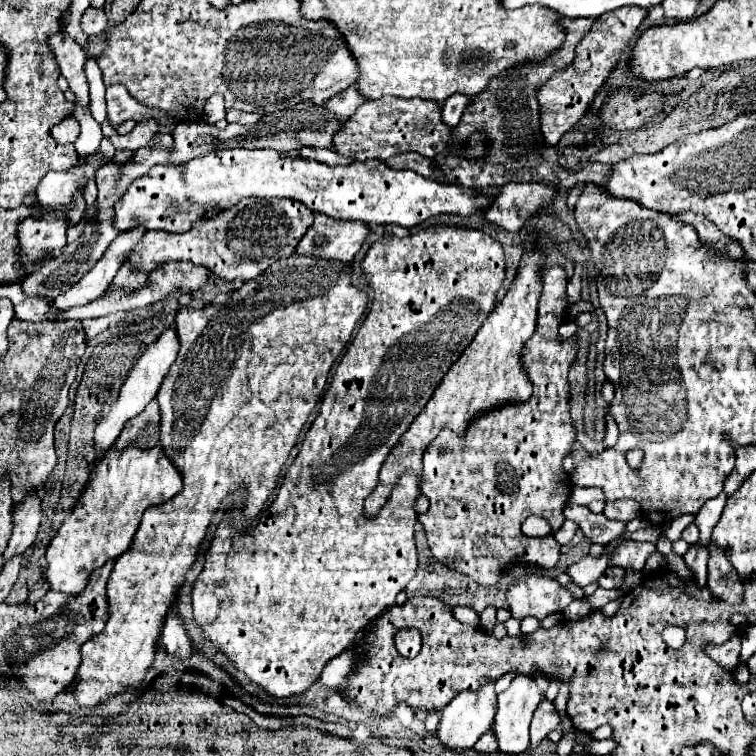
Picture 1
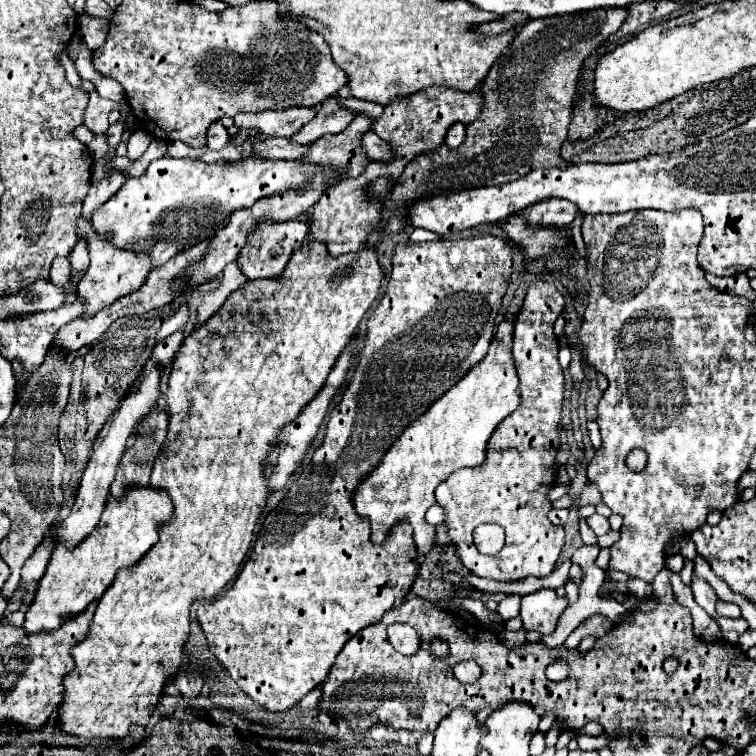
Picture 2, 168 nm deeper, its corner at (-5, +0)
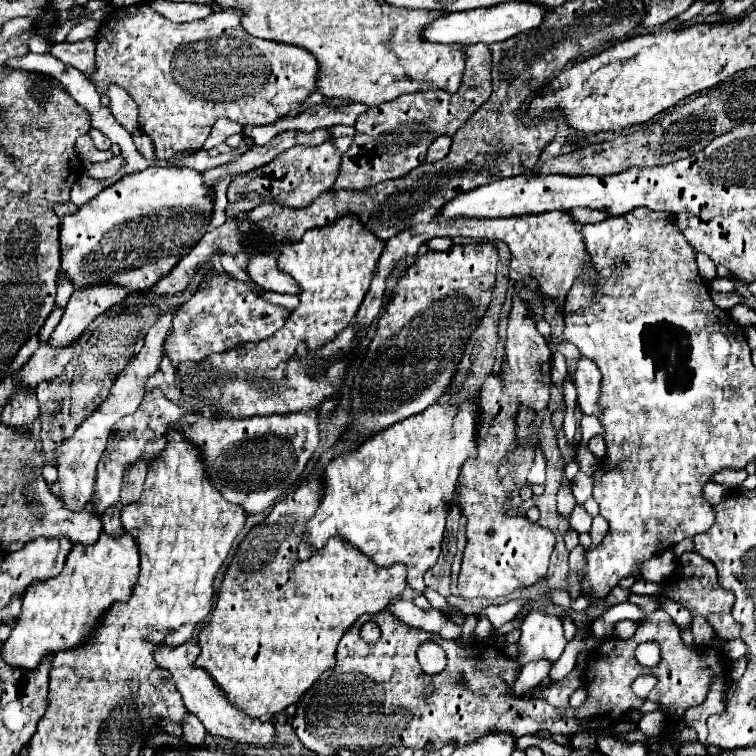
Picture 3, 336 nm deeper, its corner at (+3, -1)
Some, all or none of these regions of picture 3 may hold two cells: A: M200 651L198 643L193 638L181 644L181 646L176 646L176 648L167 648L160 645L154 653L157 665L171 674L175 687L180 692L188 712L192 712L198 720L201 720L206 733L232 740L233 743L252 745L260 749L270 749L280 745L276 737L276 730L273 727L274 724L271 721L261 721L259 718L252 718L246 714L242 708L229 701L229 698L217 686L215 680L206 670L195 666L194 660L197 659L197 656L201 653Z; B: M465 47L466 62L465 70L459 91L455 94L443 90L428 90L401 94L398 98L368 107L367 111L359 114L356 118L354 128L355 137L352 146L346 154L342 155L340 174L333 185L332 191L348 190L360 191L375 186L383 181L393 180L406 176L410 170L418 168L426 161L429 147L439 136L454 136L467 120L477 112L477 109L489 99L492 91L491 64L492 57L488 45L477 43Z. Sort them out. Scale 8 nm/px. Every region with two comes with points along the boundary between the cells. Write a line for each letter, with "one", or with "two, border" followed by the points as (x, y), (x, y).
A: one
B: one

